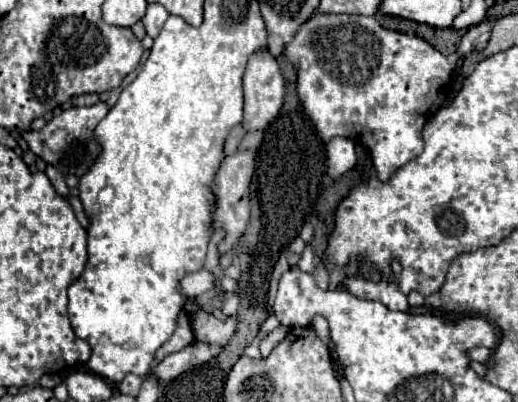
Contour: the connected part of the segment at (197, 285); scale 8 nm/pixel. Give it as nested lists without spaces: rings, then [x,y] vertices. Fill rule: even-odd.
[[[198,270],[198,272],[190,272],[180,280],[180,288],[188,298],[196,298],[202,292],[210,290],[210,272],[206,270]]]

